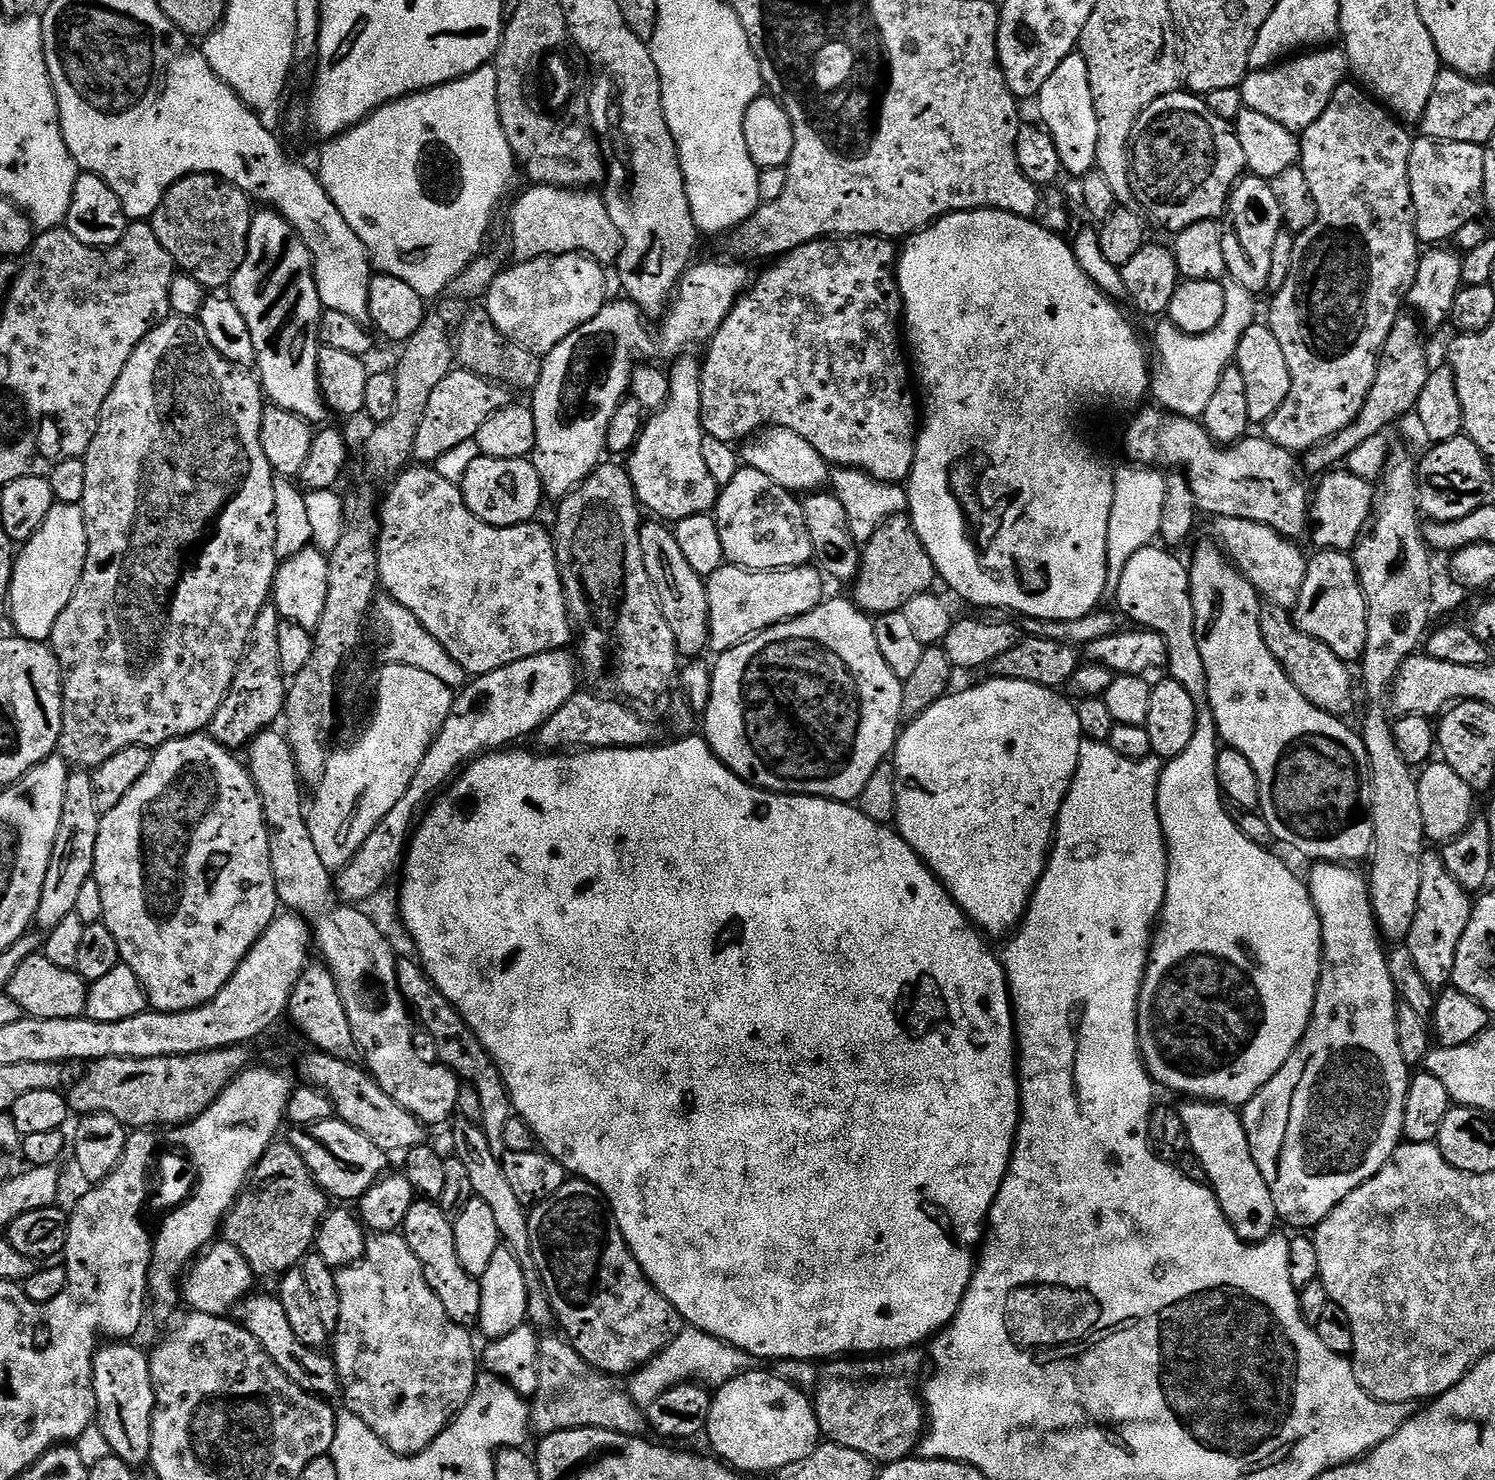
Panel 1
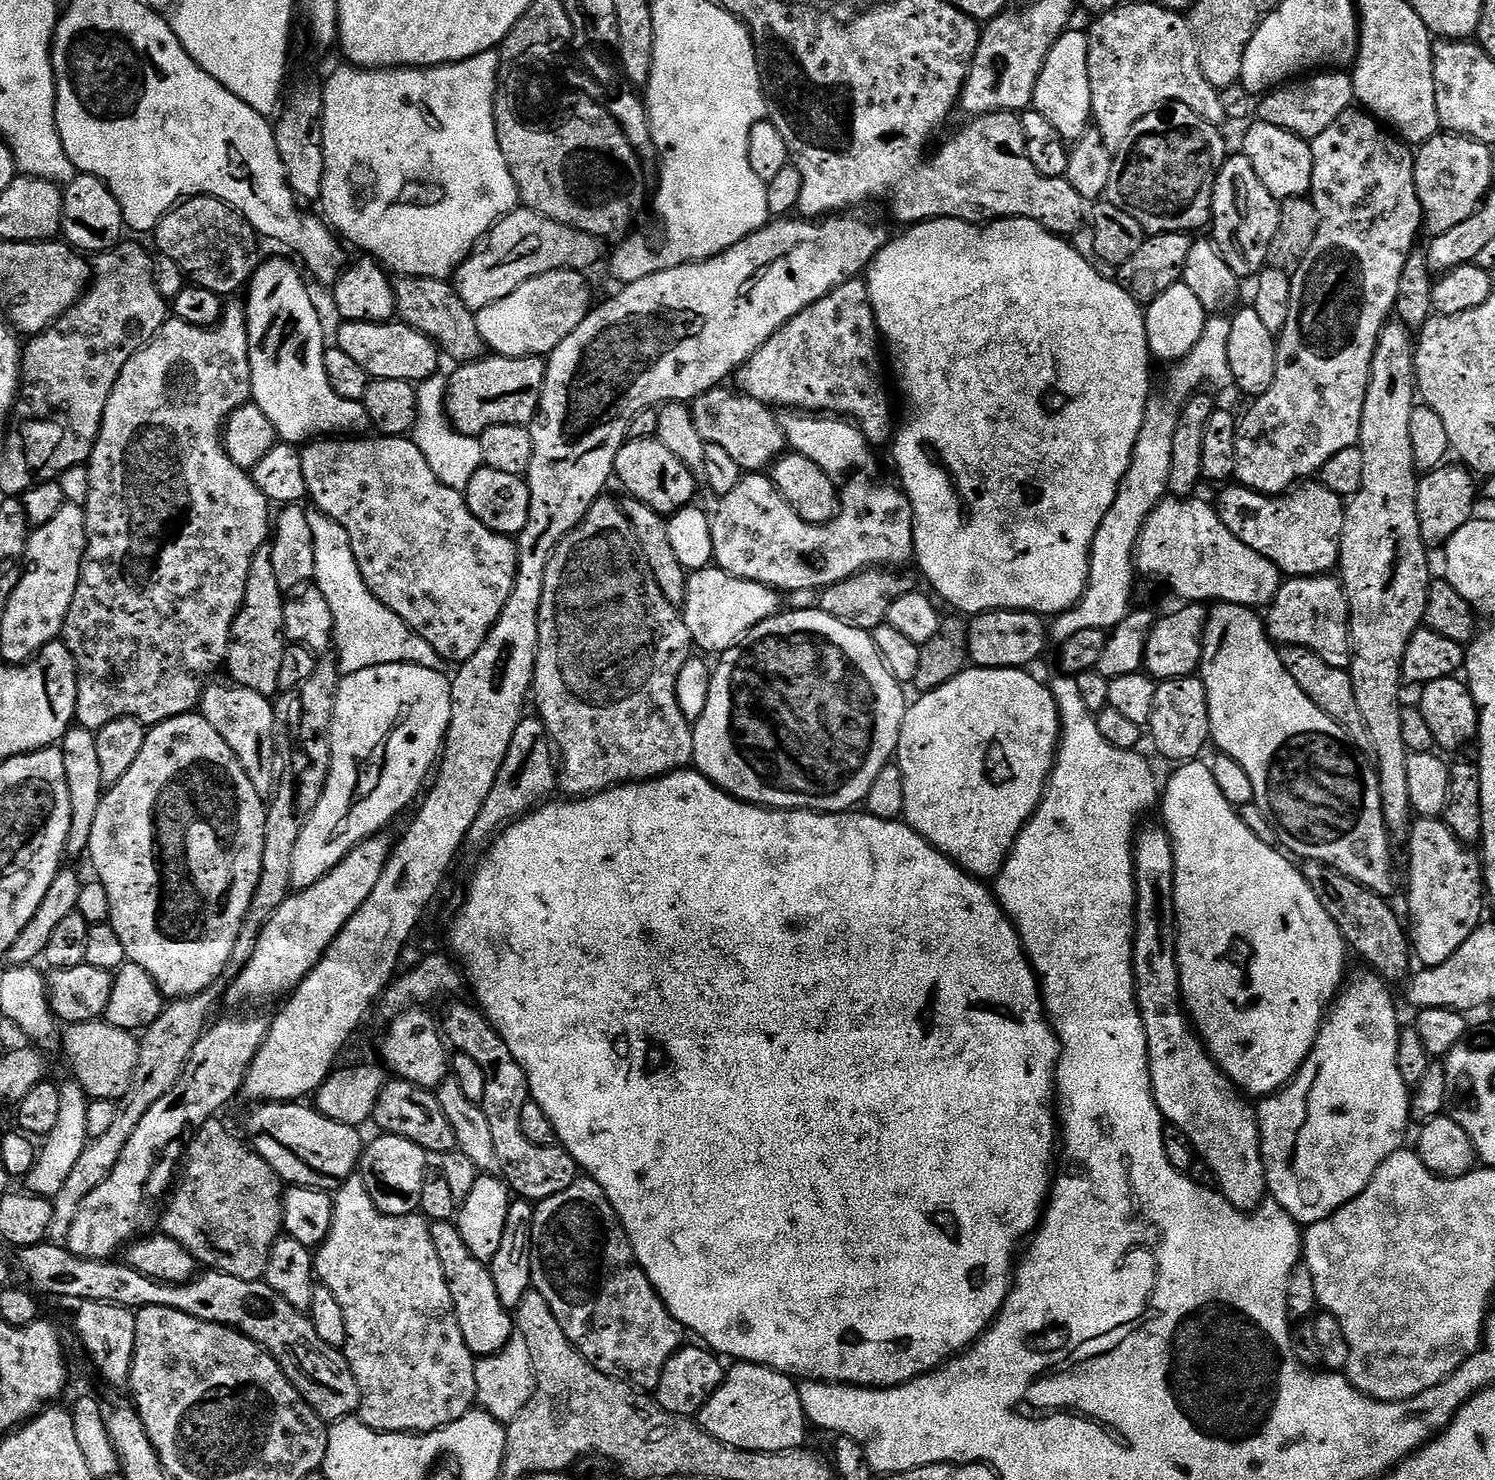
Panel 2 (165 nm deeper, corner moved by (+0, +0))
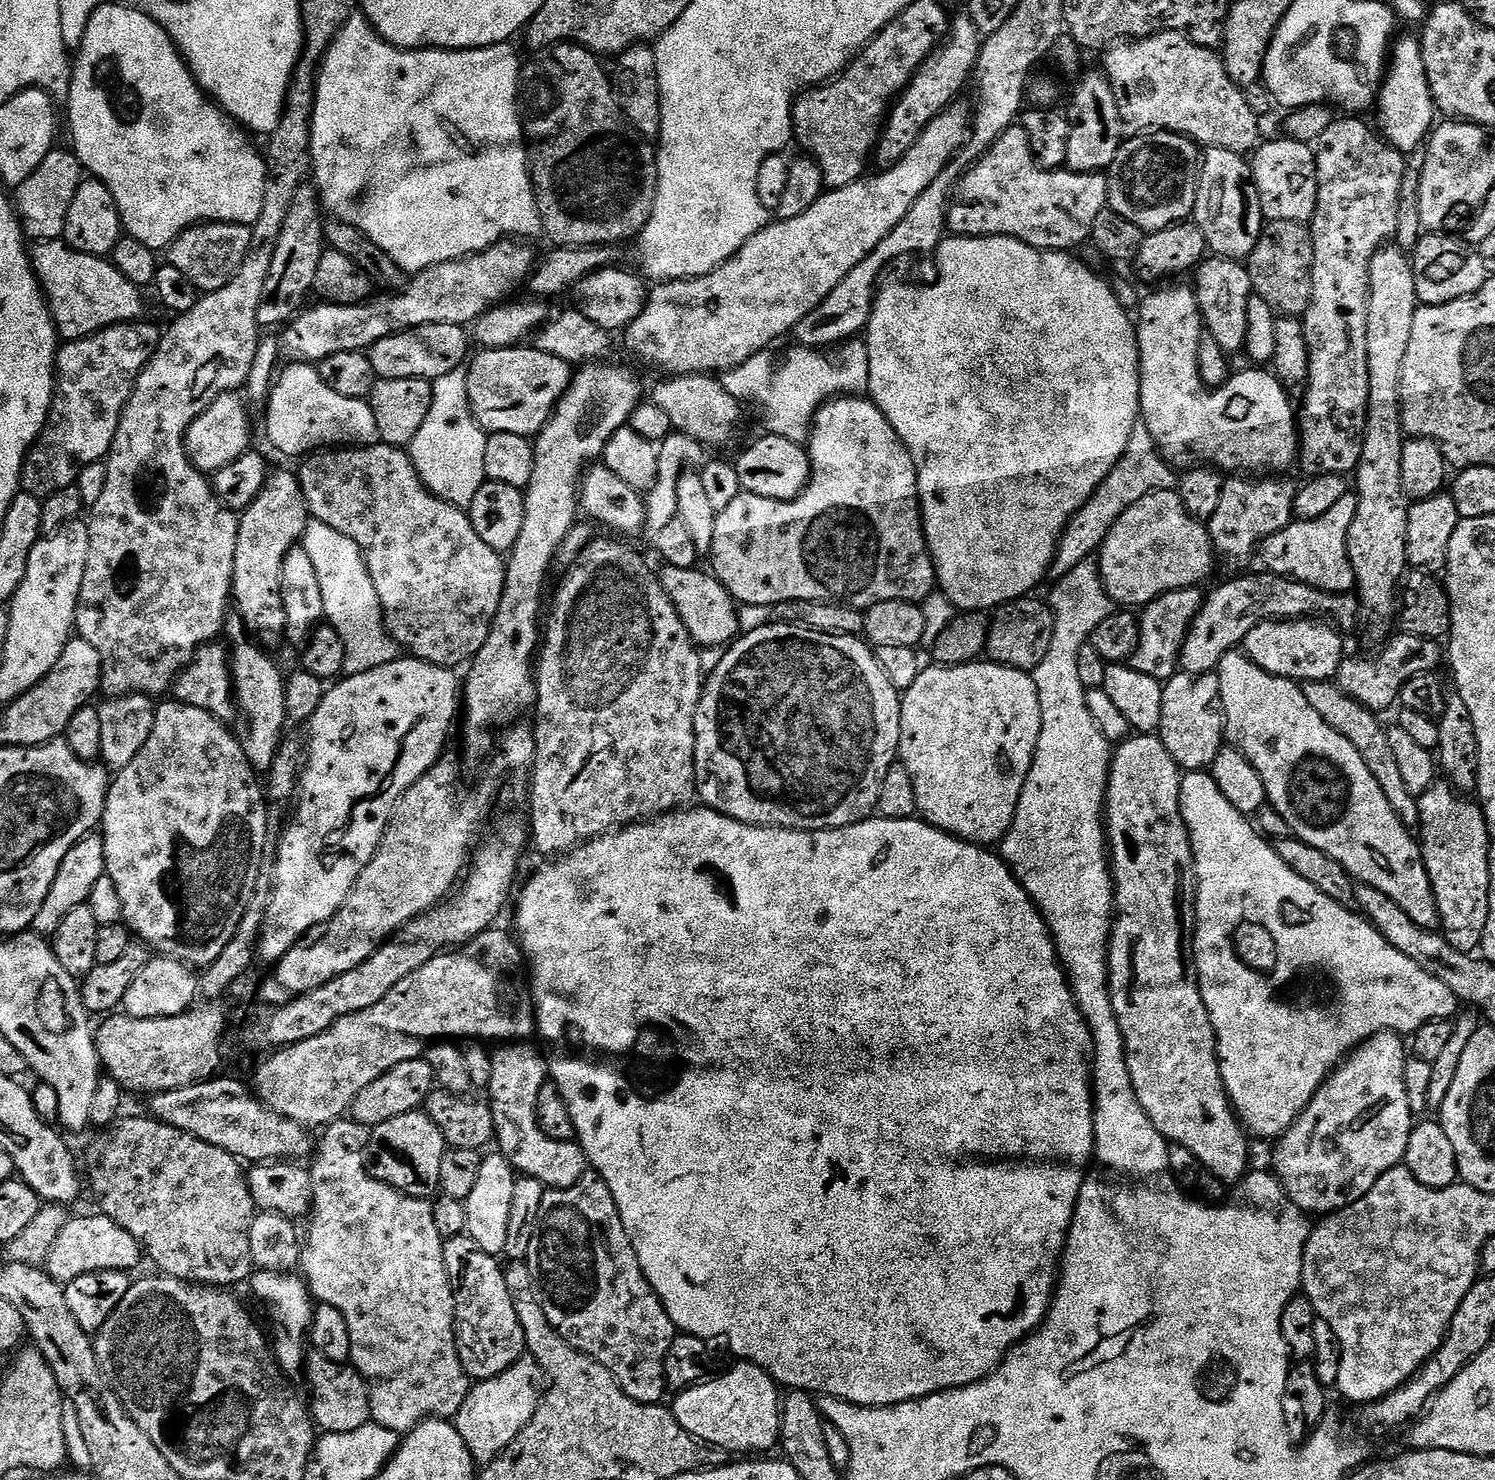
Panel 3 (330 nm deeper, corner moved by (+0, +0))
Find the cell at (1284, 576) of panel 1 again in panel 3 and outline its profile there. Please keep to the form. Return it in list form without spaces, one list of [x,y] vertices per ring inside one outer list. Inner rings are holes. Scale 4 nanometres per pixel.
[[[1176,490],[1171,492],[1152,492],[1146,494],[1141,501],[1135,502],[1134,506],[1130,506],[1130,508],[1126,510],[1116,522],[1114,522],[1113,528],[1110,530],[1098,551],[1098,567],[1100,570],[1100,577],[1104,583],[1104,589],[1110,594],[1110,598],[1113,602],[1120,606],[1136,606],[1132,604],[1143,606],[1150,603],[1151,600],[1155,600],[1157,596],[1161,596],[1167,592],[1182,590],[1183,588],[1195,588],[1203,585],[1203,580],[1211,574],[1212,567],[1215,566],[1216,560],[1218,561],[1218,553],[1216,549],[1212,547],[1212,539],[1210,538],[1207,527],[1205,527],[1201,521],[1196,520],[1190,515],[1182,502],[1179,491]]]

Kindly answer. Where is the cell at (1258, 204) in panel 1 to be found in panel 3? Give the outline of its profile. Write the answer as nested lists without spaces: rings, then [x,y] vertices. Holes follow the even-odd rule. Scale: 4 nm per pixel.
[[[1209,148],[1203,153],[1202,168],[1196,185],[1196,210],[1194,223],[1204,230],[1204,237],[1209,249],[1217,256],[1223,256],[1225,260],[1247,261],[1248,255],[1258,246],[1258,238],[1264,232],[1264,211],[1258,198],[1258,190],[1252,182],[1251,163],[1241,153],[1230,150],[1218,150]]]

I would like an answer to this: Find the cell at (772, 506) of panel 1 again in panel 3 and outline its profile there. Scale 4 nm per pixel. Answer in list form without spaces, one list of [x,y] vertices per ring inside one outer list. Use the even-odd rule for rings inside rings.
[[[842,396],[823,404],[818,410],[818,414],[812,423],[812,435],[810,437],[811,443],[814,445],[820,444],[817,448],[814,446],[808,448],[808,456],[812,459],[812,476],[808,479],[808,485],[805,486],[803,494],[793,500],[767,500],[766,498],[758,498],[754,494],[746,491],[741,491],[738,498],[734,498],[734,502],[730,502],[730,506],[726,506],[726,510],[722,510],[717,518],[717,525],[714,531],[713,548],[710,553],[710,560],[712,560],[711,571],[714,573],[716,579],[721,580],[724,584],[725,590],[729,592],[732,599],[743,604],[769,604],[775,606],[786,602],[787,600],[822,600],[825,602],[847,602],[851,607],[857,610],[867,610],[872,608],[878,602],[890,602],[891,600],[911,600],[913,602],[921,602],[930,595],[937,587],[938,581],[936,579],[936,563],[932,561],[932,551],[928,549],[928,540],[924,536],[924,517],[920,510],[920,491],[918,490],[918,474],[914,466],[914,458],[910,458],[910,450],[906,450],[906,446],[902,442],[902,438],[898,438],[898,434],[894,430],[894,426],[890,426],[890,422],[886,418],[886,414],[882,414],[882,410],[878,410],[878,406],[872,399],[864,396]]]

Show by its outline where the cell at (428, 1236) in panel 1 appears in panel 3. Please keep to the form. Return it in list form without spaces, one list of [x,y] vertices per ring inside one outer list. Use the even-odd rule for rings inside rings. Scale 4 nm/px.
[[[468,1235],[444,1241],[444,1261],[456,1303],[456,1349],[473,1381],[502,1374],[525,1355],[524,1335],[506,1286],[505,1269],[497,1257],[486,1254]]]

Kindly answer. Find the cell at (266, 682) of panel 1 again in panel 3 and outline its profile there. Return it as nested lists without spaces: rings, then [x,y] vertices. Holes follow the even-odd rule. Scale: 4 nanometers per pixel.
[[[273,471],[262,486],[258,498],[239,513],[238,550],[234,550],[234,578],[232,579],[232,600],[239,619],[244,621],[245,629],[261,645],[281,643],[286,626],[286,606],[282,606],[282,561],[286,554],[303,541],[304,531],[310,519],[308,503],[302,494],[299,475],[292,472]]]

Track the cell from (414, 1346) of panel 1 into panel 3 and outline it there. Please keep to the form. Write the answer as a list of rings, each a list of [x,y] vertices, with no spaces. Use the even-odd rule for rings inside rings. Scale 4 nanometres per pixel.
[[[341,1118],[331,1125],[324,1134],[325,1136],[318,1140],[318,1151],[315,1153],[316,1161],[310,1164],[314,1198],[312,1199],[311,1219],[307,1221],[307,1223],[309,1222],[308,1236],[306,1232],[300,1245],[299,1271],[302,1273],[302,1279],[307,1284],[309,1292],[319,1303],[334,1306],[334,1310],[339,1310],[342,1318],[346,1318],[346,1326],[350,1326],[350,1346],[352,1347],[350,1363],[368,1382],[368,1397],[372,1403],[372,1420],[375,1423],[381,1424],[386,1430],[407,1434],[419,1426],[423,1420],[454,1418],[458,1414],[462,1402],[466,1402],[470,1378],[462,1366],[460,1355],[456,1349],[456,1303],[444,1261],[444,1239],[440,1237],[434,1226],[431,1203],[428,1200],[419,1200],[413,1196],[402,1194],[398,1190],[386,1186],[386,1182],[378,1182],[378,1178],[374,1178],[368,1173],[365,1153],[368,1151],[370,1132],[364,1125],[356,1123],[351,1118]]]

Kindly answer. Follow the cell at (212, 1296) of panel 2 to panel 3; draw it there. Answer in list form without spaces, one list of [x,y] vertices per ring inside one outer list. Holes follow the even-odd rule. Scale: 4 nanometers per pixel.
[[[312,1350],[307,1353],[303,1375],[308,1376],[308,1388],[312,1391],[310,1411],[316,1427],[321,1433],[346,1434],[350,1430],[358,1430],[362,1426],[366,1426],[372,1420],[372,1403],[368,1397],[368,1382],[352,1367],[351,1363],[335,1364],[330,1362],[330,1358],[322,1358],[322,1354]]]

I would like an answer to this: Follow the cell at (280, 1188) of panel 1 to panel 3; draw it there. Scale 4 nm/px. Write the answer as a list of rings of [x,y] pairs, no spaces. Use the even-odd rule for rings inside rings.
[[[136,1116],[133,1120],[121,1119],[115,1127],[101,1135],[105,1136],[100,1140],[100,1153],[97,1154],[96,1165],[92,1168],[92,1188],[96,1191],[97,1198],[100,1199],[99,1211],[109,1216],[114,1222],[118,1222],[122,1230],[126,1230],[135,1238],[146,1253],[147,1259],[149,1256],[160,1267],[157,1269],[165,1276],[195,1282],[201,1286],[232,1286],[228,1284],[240,1284],[244,1279],[245,1283],[254,1272],[250,1250],[250,1230],[253,1220],[258,1215],[258,1209],[248,1185],[245,1169],[240,1169],[241,1161],[218,1146],[210,1146],[210,1142],[202,1142],[202,1138],[194,1138],[174,1126],[161,1124],[159,1120],[145,1116]]]

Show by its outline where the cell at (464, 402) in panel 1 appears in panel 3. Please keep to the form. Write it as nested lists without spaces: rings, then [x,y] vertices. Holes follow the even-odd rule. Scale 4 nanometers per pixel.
[[[534,346],[486,348],[477,353],[467,365],[466,390],[470,394],[470,410],[478,426],[489,434],[518,434],[529,438],[539,436],[555,411],[556,404],[572,385],[573,365]]]

